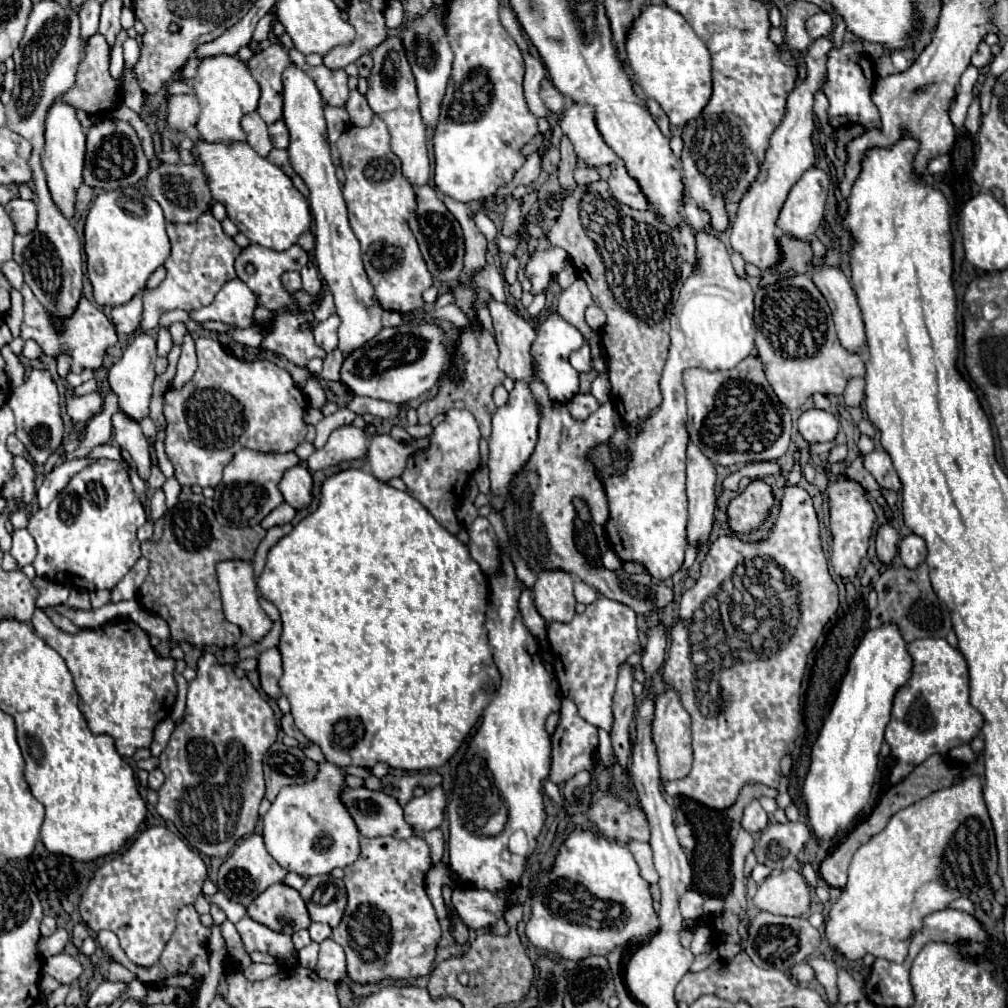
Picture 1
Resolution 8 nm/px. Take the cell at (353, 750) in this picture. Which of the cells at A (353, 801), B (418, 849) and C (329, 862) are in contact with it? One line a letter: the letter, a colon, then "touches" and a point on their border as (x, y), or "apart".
A: apart
B: apart
C: touches (333, 763)

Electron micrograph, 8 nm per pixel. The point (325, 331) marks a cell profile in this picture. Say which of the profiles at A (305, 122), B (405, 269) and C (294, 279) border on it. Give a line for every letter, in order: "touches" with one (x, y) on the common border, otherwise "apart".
A: touches (337, 329)
B: apart
C: apart

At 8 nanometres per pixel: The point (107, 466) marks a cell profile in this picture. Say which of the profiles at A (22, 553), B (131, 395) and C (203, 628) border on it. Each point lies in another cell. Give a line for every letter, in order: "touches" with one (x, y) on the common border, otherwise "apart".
A: touches (35, 544)
B: apart
C: touches (140, 549)

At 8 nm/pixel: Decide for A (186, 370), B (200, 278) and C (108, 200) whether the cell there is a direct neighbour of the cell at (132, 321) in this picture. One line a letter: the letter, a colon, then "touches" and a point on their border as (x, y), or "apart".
A: apart
B: touches (142, 311)
C: touches (126, 302)

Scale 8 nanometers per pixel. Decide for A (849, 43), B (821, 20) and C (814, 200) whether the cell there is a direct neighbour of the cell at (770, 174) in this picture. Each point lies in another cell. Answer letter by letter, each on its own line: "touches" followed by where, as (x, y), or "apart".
A: touches (825, 67)
B: touches (823, 37)
C: touches (787, 195)

